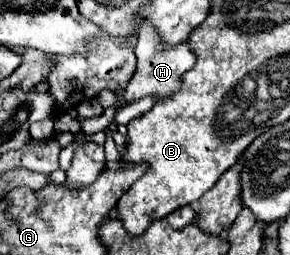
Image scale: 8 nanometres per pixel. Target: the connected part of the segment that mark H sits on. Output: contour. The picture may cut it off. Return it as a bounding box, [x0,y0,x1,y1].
[123,26,195,104]

